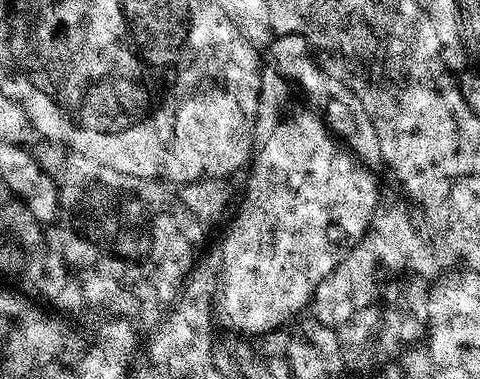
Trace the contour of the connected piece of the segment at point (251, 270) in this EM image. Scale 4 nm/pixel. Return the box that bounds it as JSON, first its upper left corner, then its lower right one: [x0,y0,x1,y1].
[215,36,383,338]

